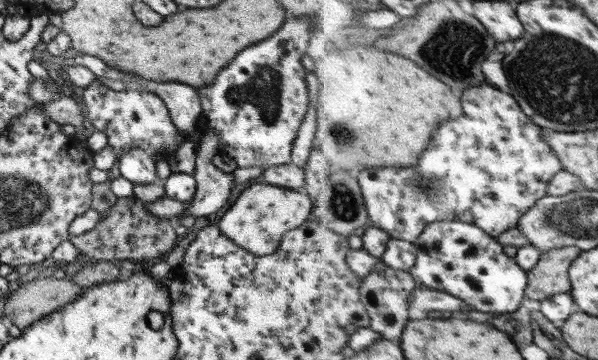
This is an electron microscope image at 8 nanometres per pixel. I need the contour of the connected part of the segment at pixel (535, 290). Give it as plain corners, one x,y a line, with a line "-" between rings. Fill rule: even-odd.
573,245
542,252
539,263
528,272
530,283
526,289
526,299
542,302
557,293
571,291
569,267
579,253
581,248

